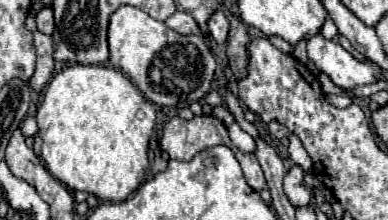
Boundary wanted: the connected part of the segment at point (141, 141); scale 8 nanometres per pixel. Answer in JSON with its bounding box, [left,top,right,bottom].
[37,64,155,202]

